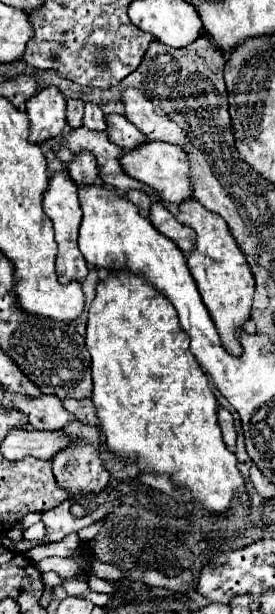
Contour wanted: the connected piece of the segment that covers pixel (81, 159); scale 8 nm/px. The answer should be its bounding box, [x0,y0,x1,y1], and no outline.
[66,150,98,184]

